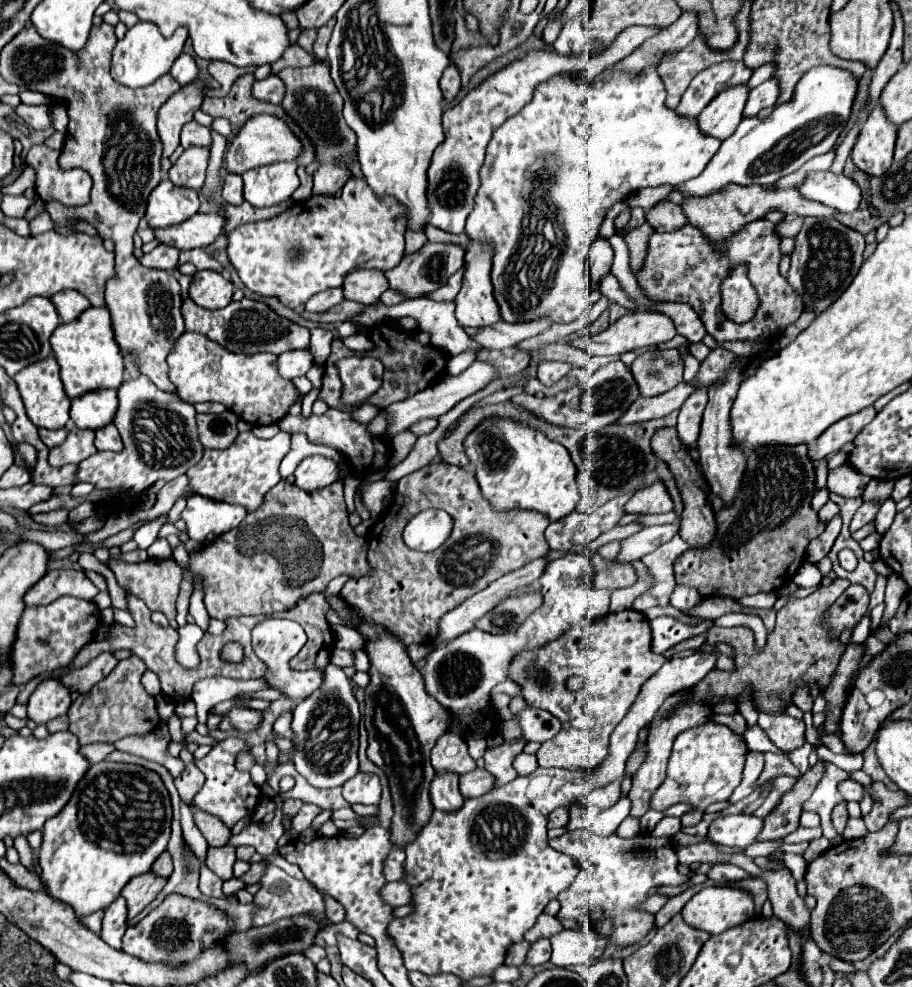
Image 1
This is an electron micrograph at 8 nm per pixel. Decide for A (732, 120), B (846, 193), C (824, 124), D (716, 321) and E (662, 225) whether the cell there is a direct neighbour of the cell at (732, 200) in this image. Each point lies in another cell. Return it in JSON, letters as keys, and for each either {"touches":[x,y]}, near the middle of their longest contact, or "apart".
{"A":"apart","B":{"touches":[816,200]},"C":{"touches":[724,186]},"D":{"touches":[725,236]},"E":{"touches":[683,211]}}

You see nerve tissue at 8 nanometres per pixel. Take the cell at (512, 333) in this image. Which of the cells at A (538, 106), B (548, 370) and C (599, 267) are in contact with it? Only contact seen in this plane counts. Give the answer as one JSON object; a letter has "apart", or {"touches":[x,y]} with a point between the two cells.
{"A":{"touches":[530,319]},"B":"apart","C":"apart"}

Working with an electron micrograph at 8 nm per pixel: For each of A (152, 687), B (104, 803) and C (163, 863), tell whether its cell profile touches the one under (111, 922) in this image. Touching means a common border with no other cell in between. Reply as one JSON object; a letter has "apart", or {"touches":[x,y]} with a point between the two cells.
{"A":"apart","B":{"touches":[112,901]},"C":"apart"}

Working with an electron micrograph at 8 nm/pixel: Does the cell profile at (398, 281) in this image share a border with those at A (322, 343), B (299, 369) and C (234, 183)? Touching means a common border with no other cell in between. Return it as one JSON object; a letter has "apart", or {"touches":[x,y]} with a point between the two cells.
{"A":"apart","B":"apart","C":"apart"}

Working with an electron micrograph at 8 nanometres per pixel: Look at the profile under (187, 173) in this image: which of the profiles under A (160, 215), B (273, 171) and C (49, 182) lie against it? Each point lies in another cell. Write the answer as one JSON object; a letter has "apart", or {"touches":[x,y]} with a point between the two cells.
{"A":{"touches":[181,186]},"B":"apart","C":"apart"}

